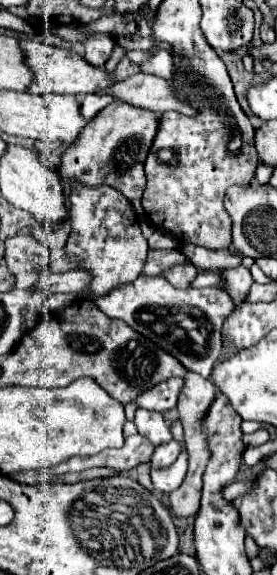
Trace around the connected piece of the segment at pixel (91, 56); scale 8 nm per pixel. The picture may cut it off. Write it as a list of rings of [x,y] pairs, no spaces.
[[[94,33],[86,39],[84,43],[86,47],[86,61],[94,63],[96,67],[104,67],[104,63],[108,61],[112,49],[114,49],[114,37],[110,33]]]

